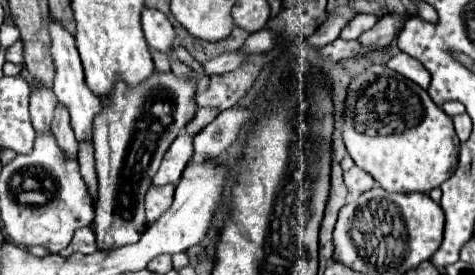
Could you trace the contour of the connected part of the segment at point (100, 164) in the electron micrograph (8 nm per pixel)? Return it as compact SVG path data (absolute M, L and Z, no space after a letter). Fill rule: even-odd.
M153 72L139 86L131 88L125 82L117 82L113 92L103 98L103 108L93 120L93 146L95 146L95 172L97 172L97 202L95 202L95 224L93 232L97 238L97 248L113 250L125 244L135 244L147 228L143 198L159 170L161 158L169 144L179 136L181 128L195 116L195 92L197 80L183 76L177 78L173 72Z

